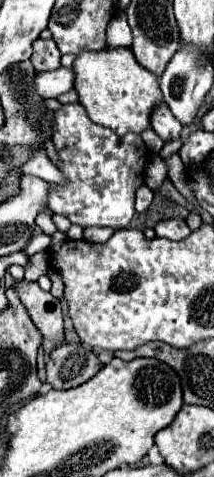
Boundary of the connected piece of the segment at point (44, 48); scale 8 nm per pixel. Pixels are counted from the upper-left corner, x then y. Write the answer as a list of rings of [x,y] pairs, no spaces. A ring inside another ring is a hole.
[[[37,39],[33,41],[31,63],[37,71],[53,71],[61,67],[61,53],[53,39]]]

